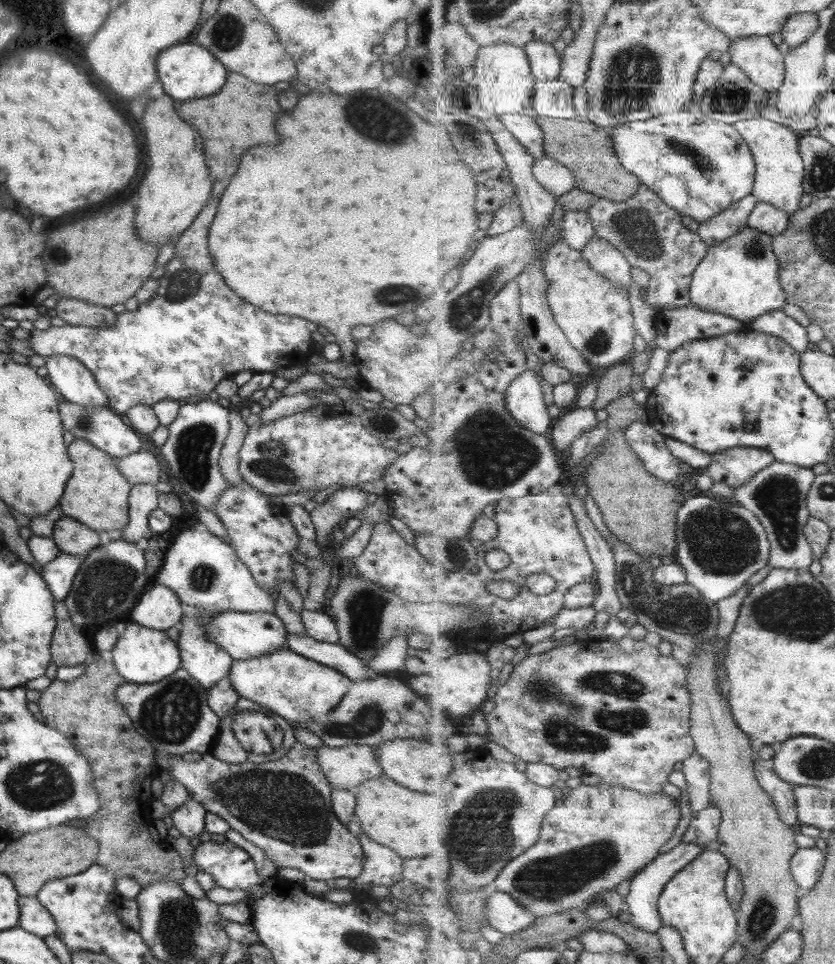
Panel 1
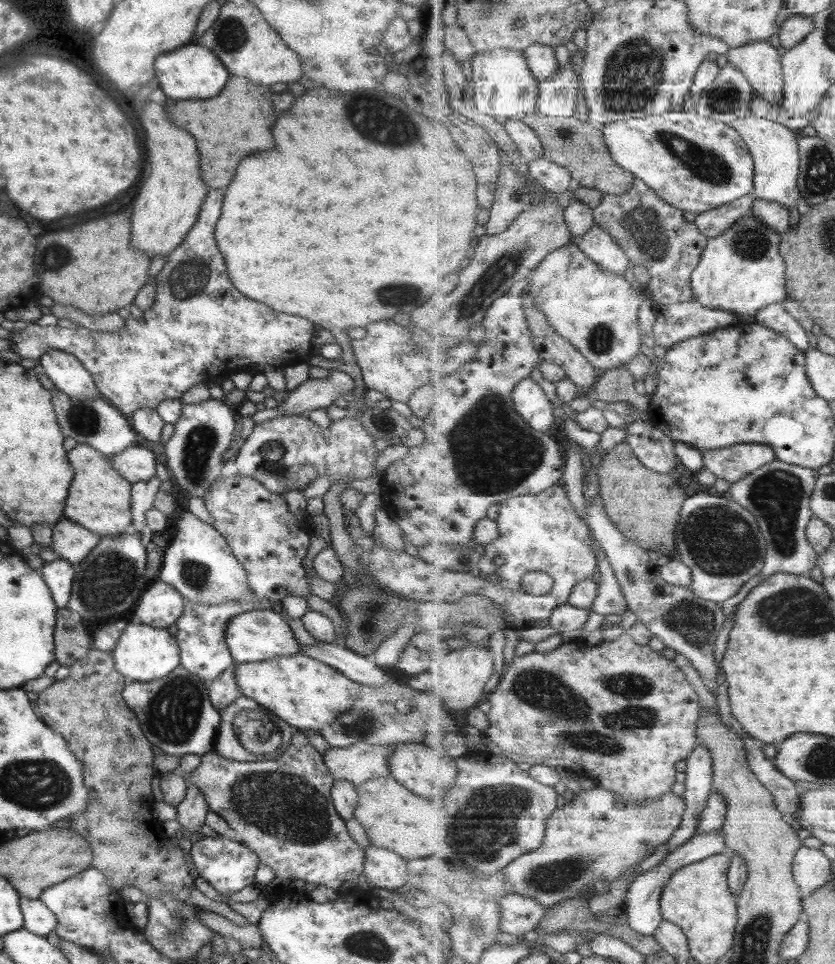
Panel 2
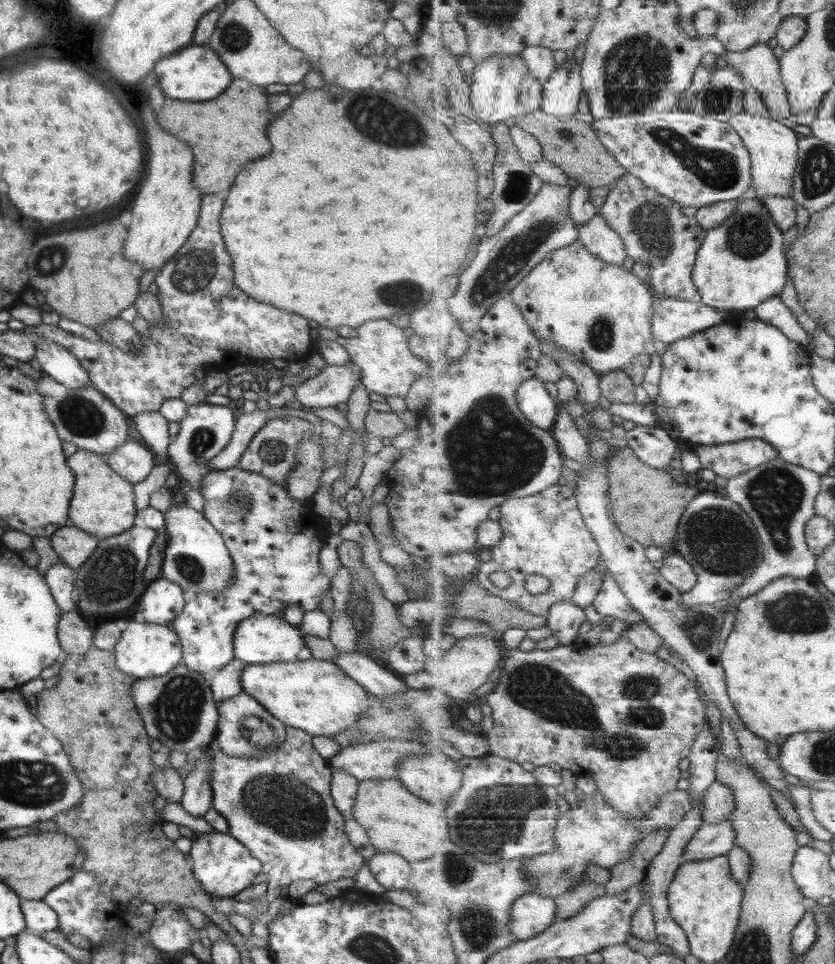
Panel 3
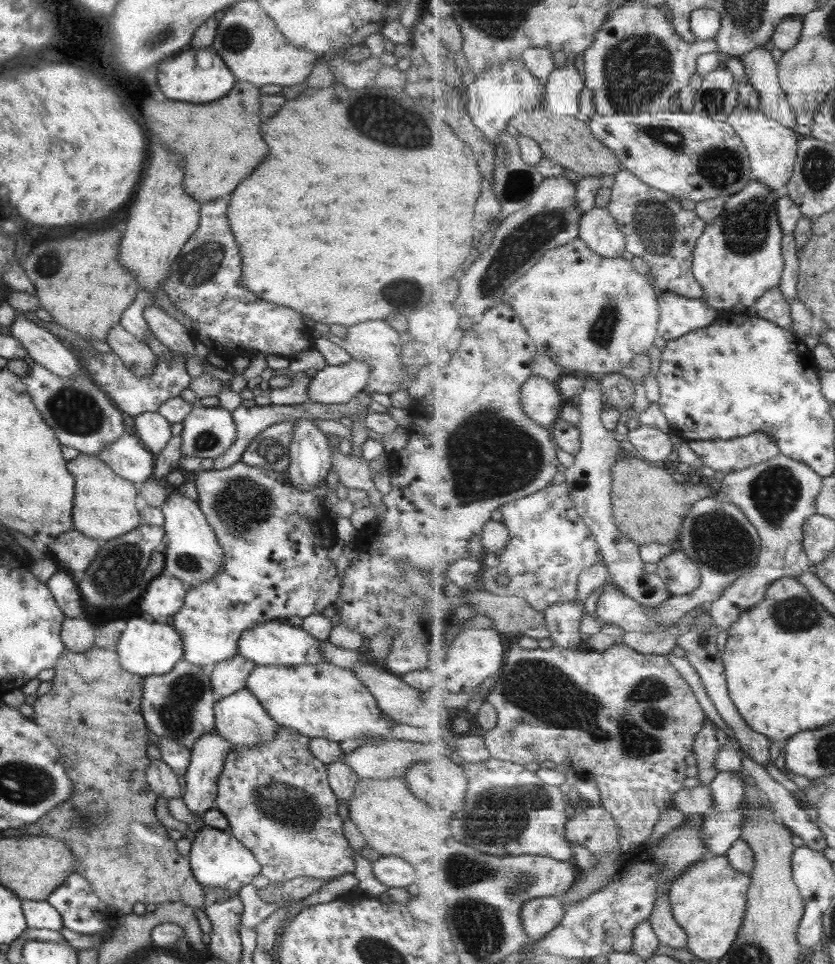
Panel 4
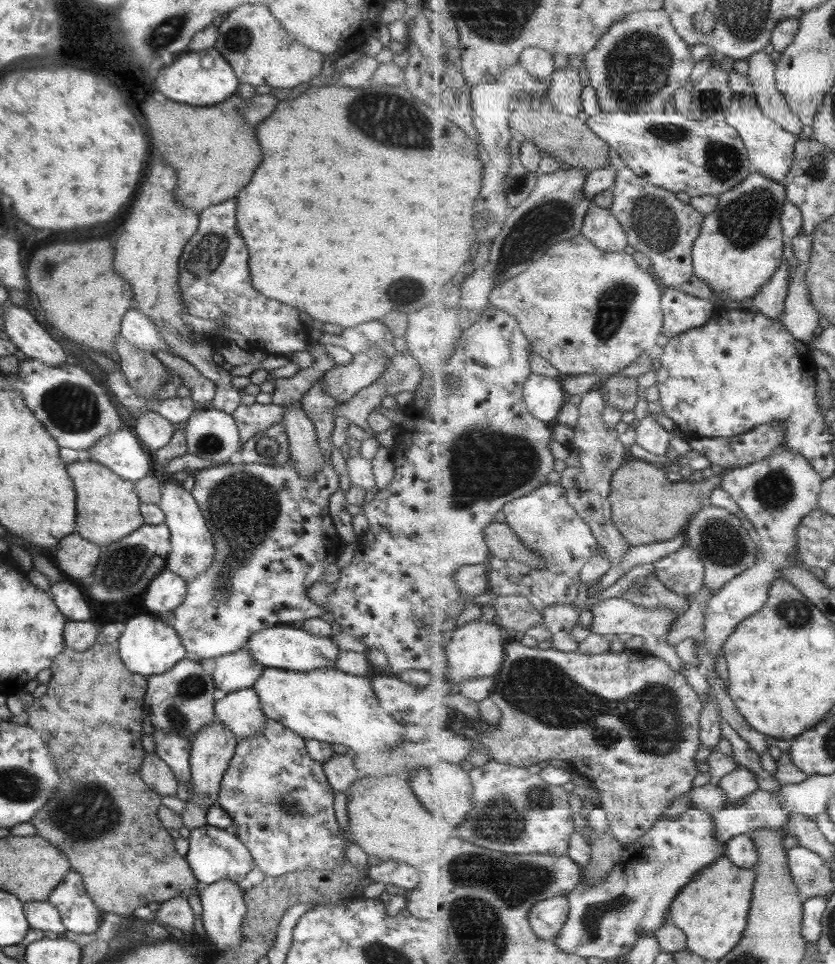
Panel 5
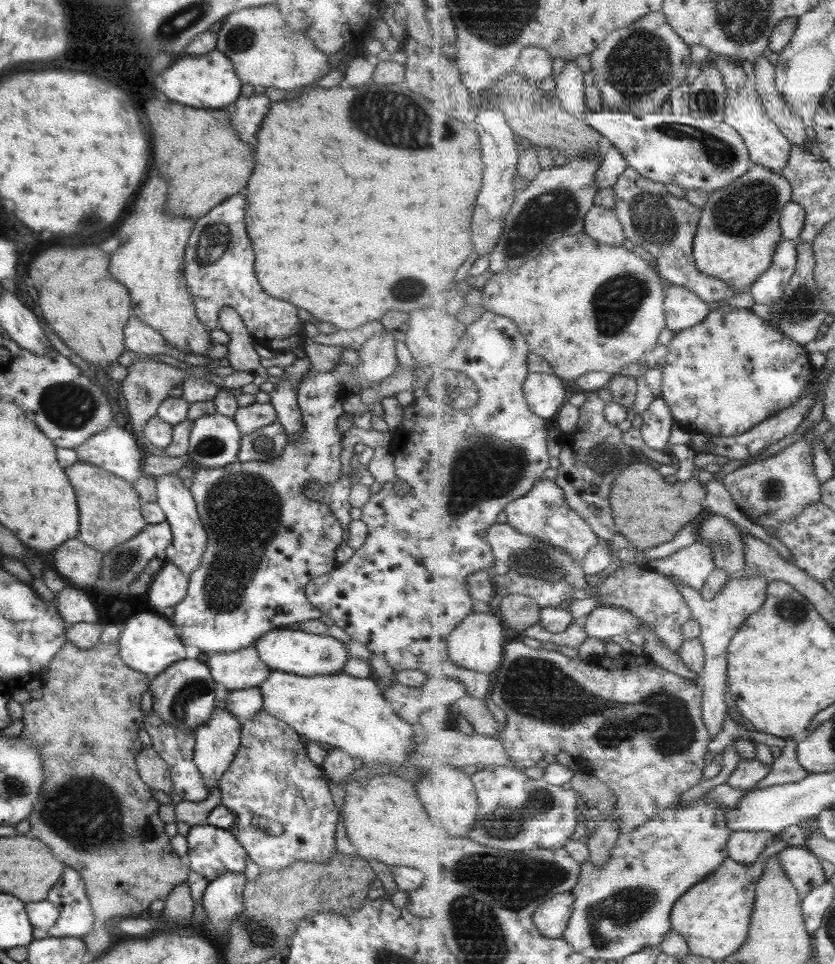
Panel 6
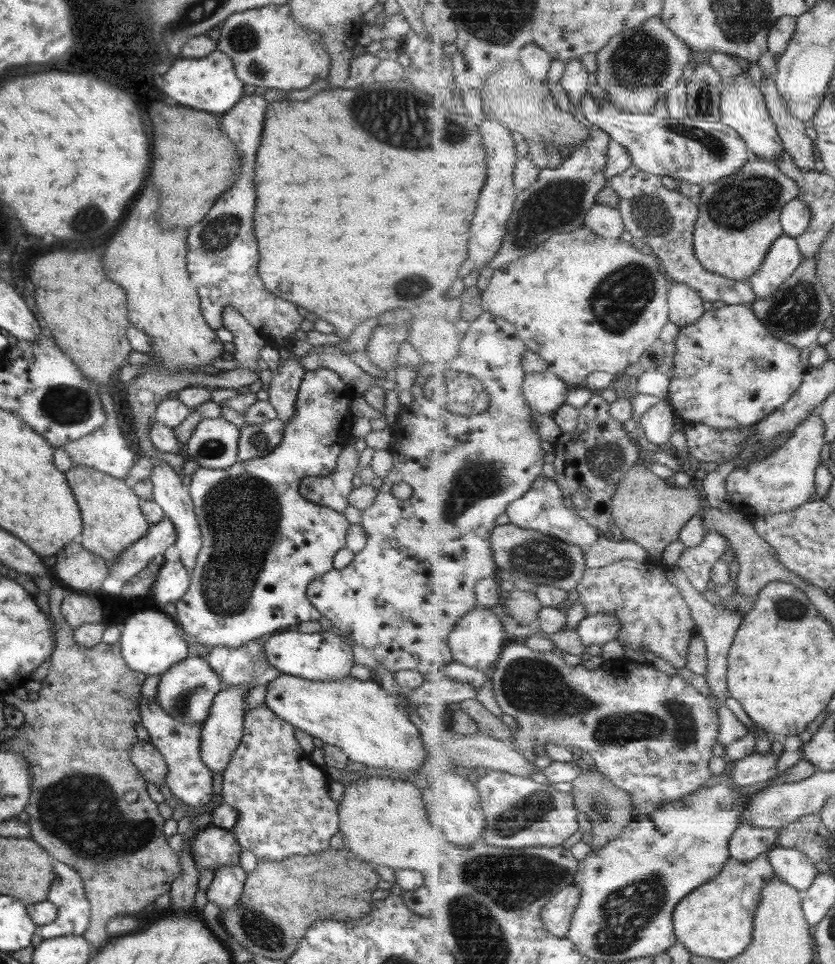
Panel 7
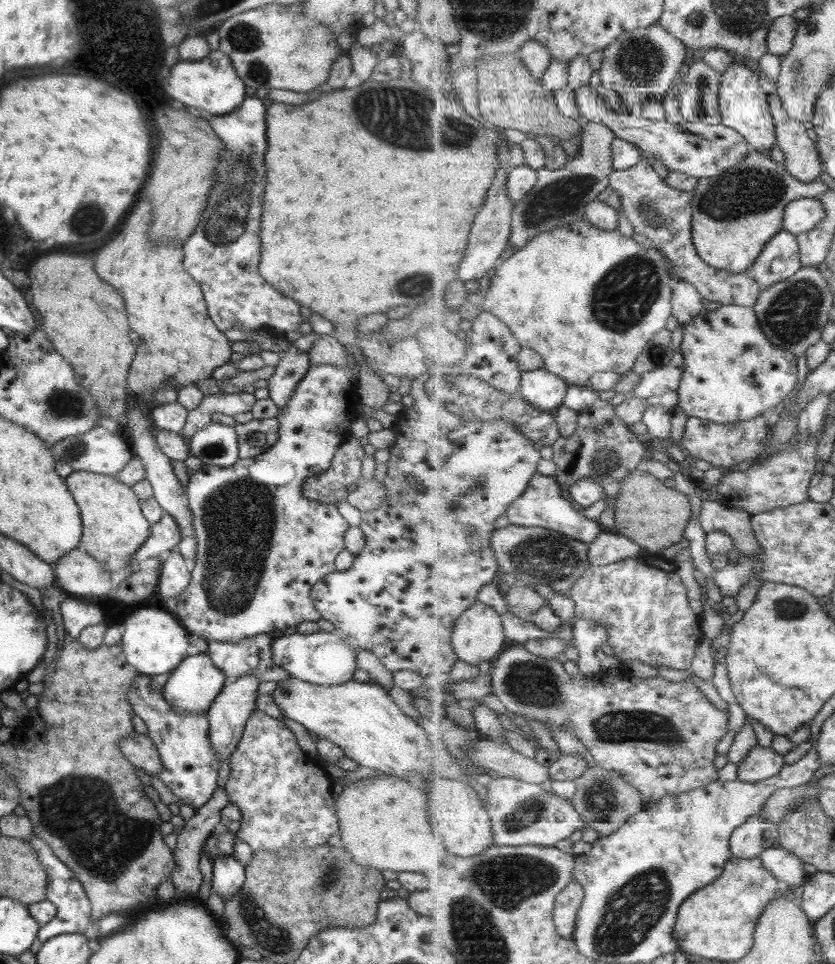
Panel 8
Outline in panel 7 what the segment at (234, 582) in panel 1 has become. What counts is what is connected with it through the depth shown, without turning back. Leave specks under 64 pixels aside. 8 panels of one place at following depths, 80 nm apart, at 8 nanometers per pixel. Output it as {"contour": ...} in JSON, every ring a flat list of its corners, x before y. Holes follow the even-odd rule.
{"contour":[[149,457,154,464,152,473,148,478,152,485,152,501,154,501,162,510,164,517,166,517,171,524,173,524,175,533,177,534,173,546,179,551,179,562,185,567,185,570,190,572,194,568,197,554,201,549,201,533,197,528,195,514,193,512,193,504,188,494,188,490,181,483,181,476,177,474,167,463,155,458]]}

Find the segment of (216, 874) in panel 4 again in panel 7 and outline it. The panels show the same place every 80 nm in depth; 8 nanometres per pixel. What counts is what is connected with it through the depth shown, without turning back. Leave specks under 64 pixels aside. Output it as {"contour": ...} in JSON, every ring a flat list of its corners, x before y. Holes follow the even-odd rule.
{"contour":[[207,825,196,830,188,845,196,868,207,868,214,874,220,866,238,865,240,846,230,831]]}

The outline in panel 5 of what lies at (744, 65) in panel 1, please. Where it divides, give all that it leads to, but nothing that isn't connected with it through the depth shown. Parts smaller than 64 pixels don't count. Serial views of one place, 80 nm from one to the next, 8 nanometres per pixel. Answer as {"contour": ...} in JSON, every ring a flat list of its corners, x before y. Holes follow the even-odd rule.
{"contour":[[757,52,747,61,750,66,748,78,751,80,761,110,799,138,803,130,803,121,791,110,783,92,778,90,776,64,771,56,765,52]]}

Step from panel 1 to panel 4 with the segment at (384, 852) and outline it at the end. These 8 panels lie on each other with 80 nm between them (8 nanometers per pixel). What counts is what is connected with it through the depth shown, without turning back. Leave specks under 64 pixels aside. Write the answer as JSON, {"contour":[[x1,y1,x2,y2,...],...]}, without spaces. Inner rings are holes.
{"contour":[[385,856,385,858,379,858,373,862,372,873,386,887,411,889,416,877,414,868,411,866,401,858]]}

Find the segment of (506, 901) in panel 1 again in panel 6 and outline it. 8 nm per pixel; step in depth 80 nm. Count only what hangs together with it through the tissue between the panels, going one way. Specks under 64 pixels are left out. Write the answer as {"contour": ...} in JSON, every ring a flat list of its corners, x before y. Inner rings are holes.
{"contour":[[572,890,556,894,535,911,534,923,543,935,553,939,561,939,572,917,574,904,575,895]]}

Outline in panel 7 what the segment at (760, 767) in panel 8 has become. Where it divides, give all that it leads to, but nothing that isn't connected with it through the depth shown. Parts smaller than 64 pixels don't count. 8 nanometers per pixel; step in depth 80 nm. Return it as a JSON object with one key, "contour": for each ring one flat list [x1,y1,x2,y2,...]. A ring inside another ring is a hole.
{"contour":[[772,750,765,755,753,753,735,762,731,779,740,786,763,784,778,776,779,755]]}

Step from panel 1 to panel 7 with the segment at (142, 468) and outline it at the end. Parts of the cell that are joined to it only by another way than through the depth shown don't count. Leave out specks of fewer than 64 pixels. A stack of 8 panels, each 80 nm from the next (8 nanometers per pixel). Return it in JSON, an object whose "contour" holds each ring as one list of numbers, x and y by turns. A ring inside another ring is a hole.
{"contour":[[101,426,97,430,60,447,72,460,73,466,92,468,116,479,126,480,129,469,133,466,134,459,137,458,117,426]]}

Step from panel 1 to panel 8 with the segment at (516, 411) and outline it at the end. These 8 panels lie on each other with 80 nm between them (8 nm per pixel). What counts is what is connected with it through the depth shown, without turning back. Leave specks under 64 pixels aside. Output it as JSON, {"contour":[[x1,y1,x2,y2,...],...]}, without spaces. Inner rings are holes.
{"contour":[[547,368,522,371,519,394,545,412,556,412,566,402,570,384]]}

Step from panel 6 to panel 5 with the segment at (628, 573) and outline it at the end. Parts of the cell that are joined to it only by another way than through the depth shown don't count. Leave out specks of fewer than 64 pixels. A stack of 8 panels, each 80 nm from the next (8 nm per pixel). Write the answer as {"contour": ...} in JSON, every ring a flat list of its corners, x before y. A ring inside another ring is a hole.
{"contour":[[654,573,635,580,631,588,623,593,623,597,646,609,671,609,676,614,675,621,685,614,689,604,686,595,677,594,675,590,667,588]]}

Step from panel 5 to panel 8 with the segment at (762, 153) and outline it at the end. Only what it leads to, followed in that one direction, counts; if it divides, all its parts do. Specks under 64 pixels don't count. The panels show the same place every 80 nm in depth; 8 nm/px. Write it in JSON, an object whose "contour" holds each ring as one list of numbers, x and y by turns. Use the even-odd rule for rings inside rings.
{"contour":[[736,57,734,63,722,74,720,83,720,110,722,123,738,130,755,150,767,153,777,145,776,126,770,109,770,95,759,86,761,74,743,65,743,59]]}

